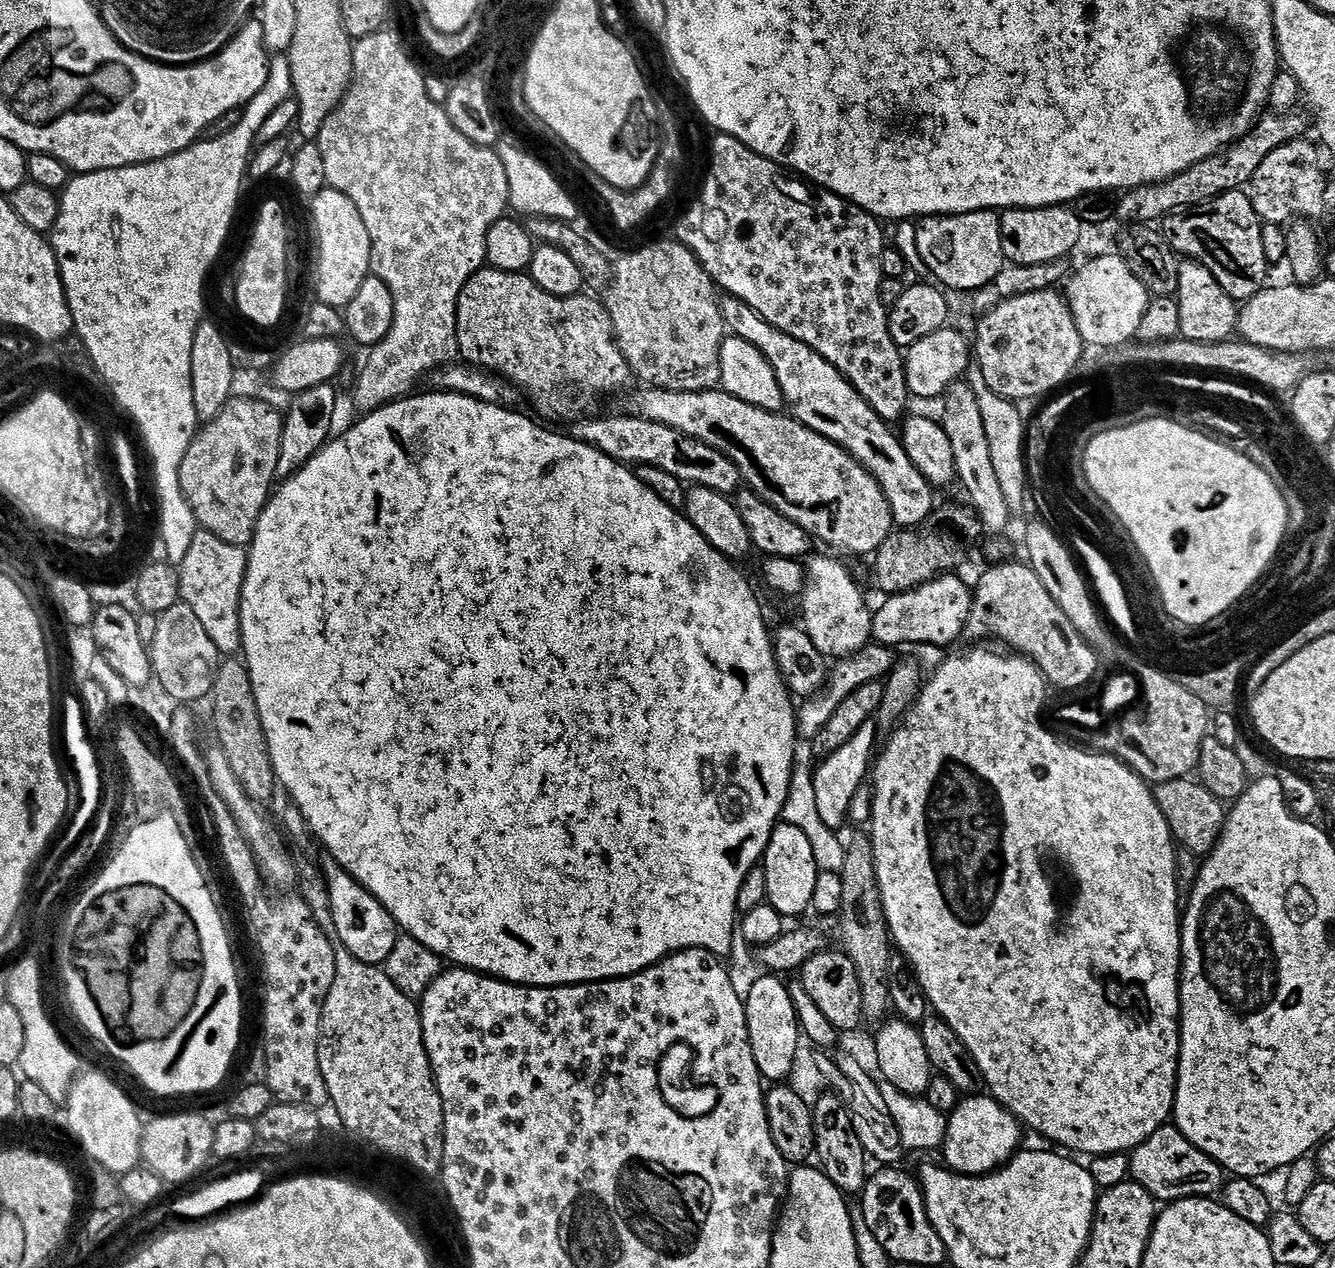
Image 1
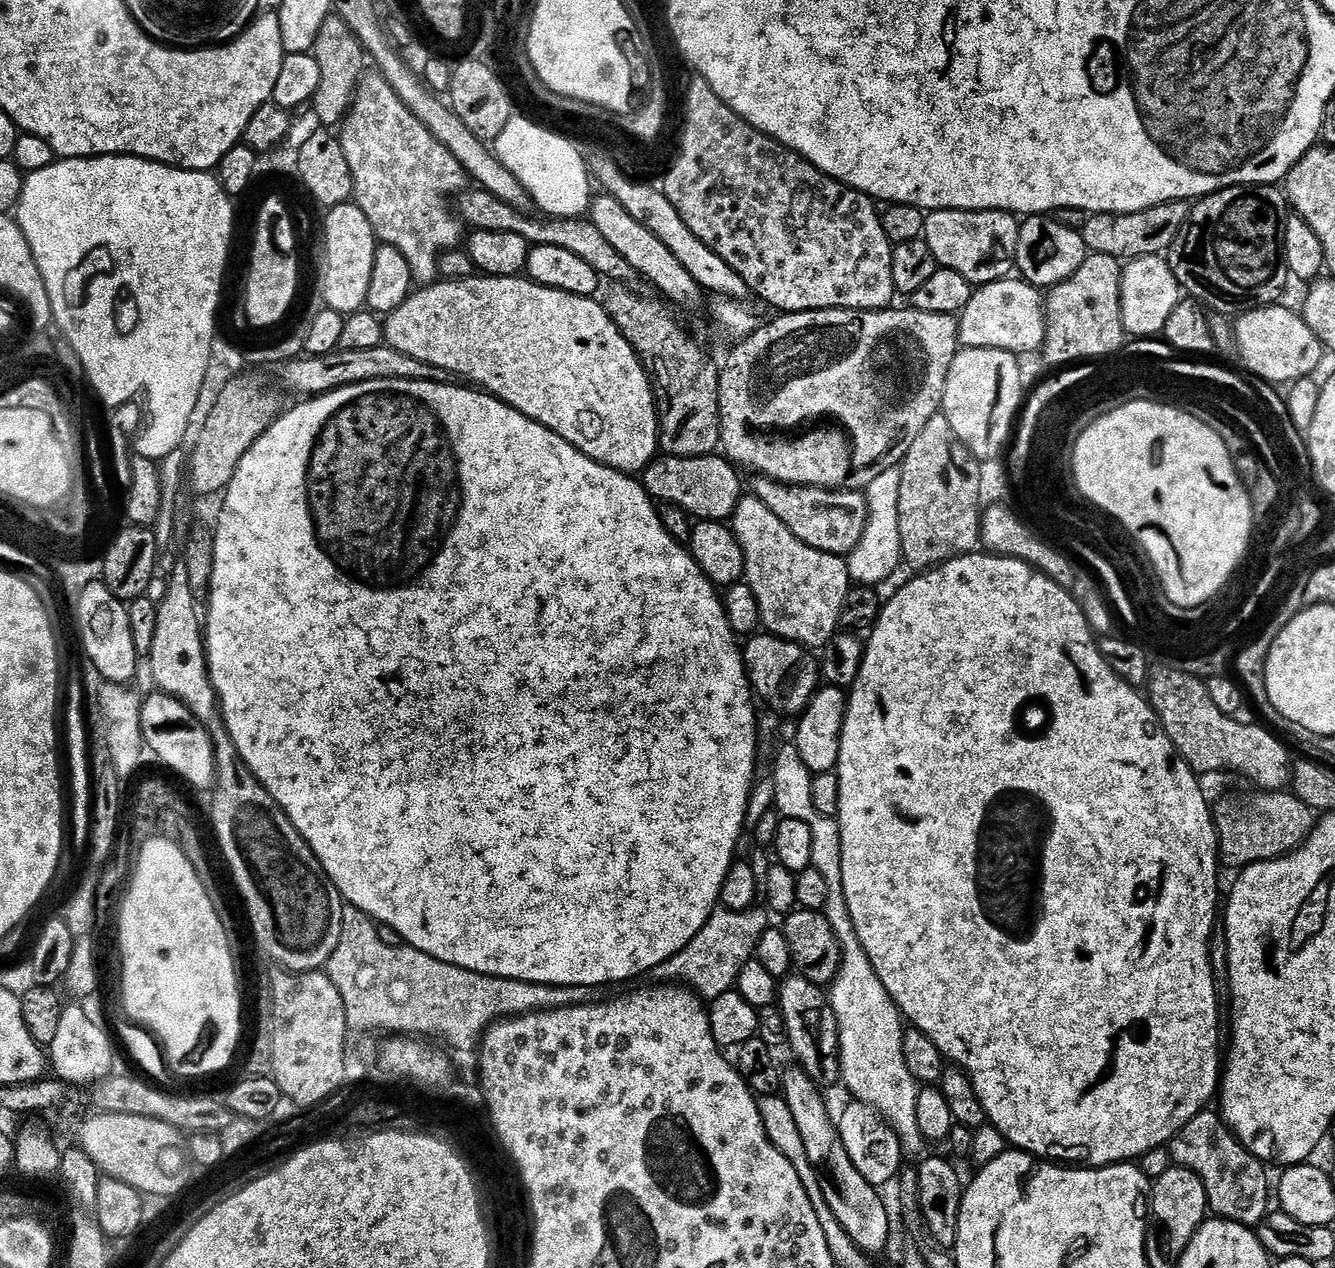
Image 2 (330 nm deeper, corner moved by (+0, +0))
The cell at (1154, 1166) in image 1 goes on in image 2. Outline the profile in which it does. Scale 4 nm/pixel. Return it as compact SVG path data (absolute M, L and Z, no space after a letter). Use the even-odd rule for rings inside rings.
M1205 1110L1198 1113L1172 1137L1171 1163L1188 1168L1197 1176L1206 1192L1208 1207L1217 1217L1249 1226L1259 1225L1270 1208L1270 1188L1264 1185L1265 1165L1241 1147L1217 1113L1213 1112Z

